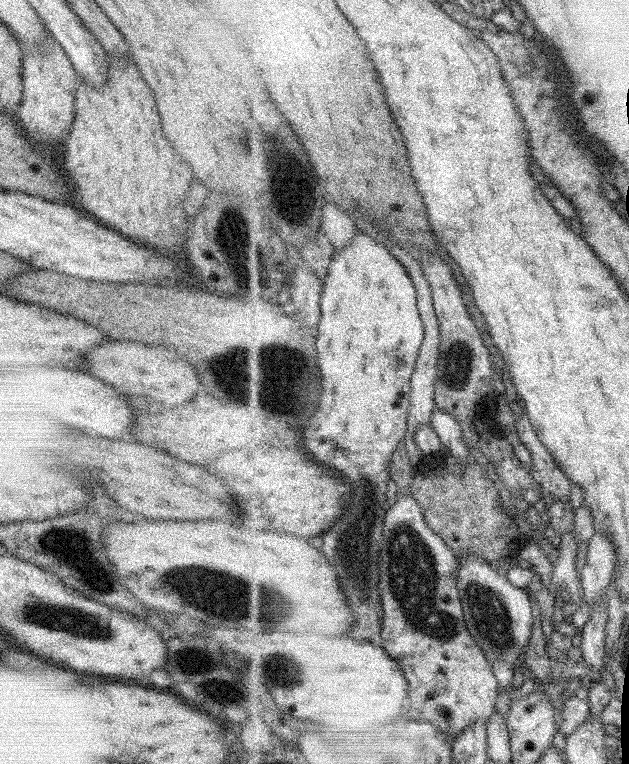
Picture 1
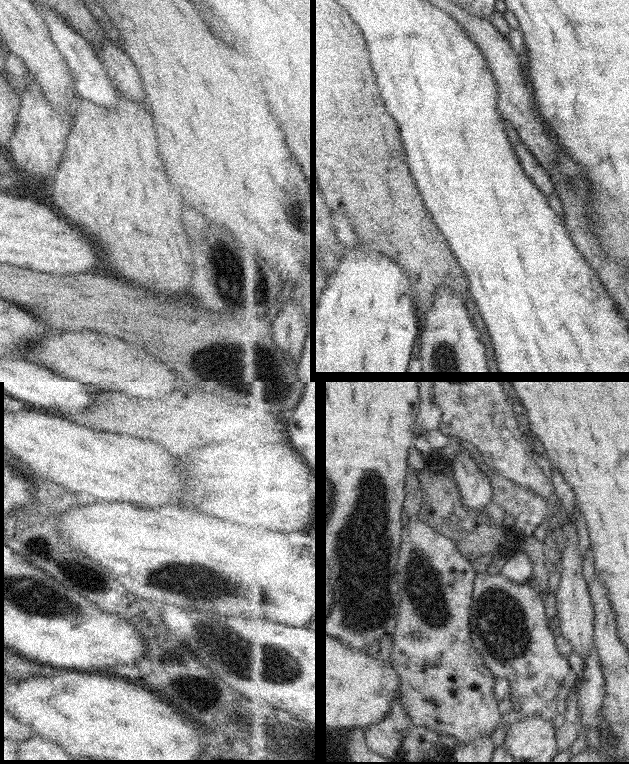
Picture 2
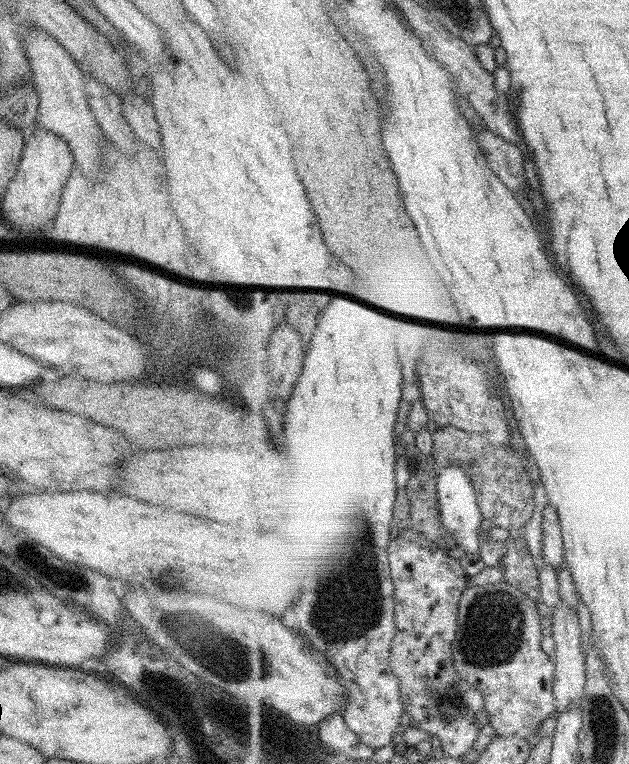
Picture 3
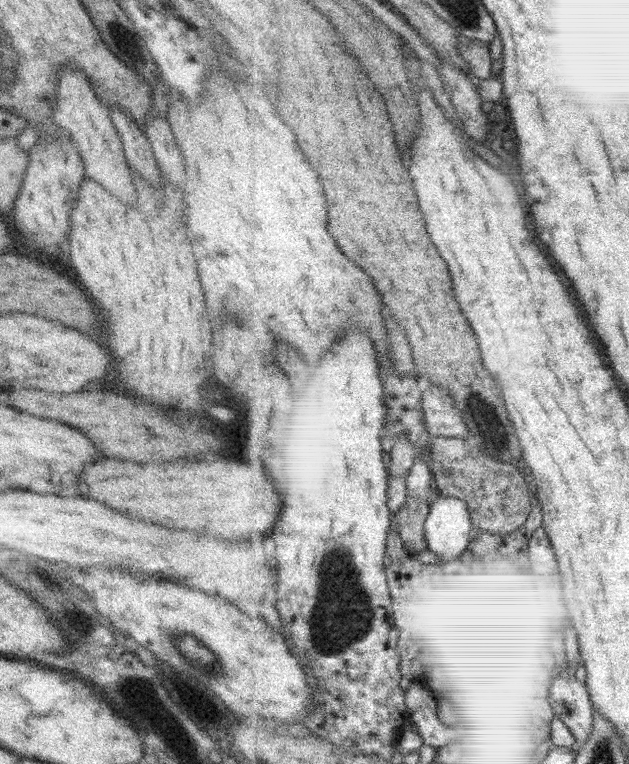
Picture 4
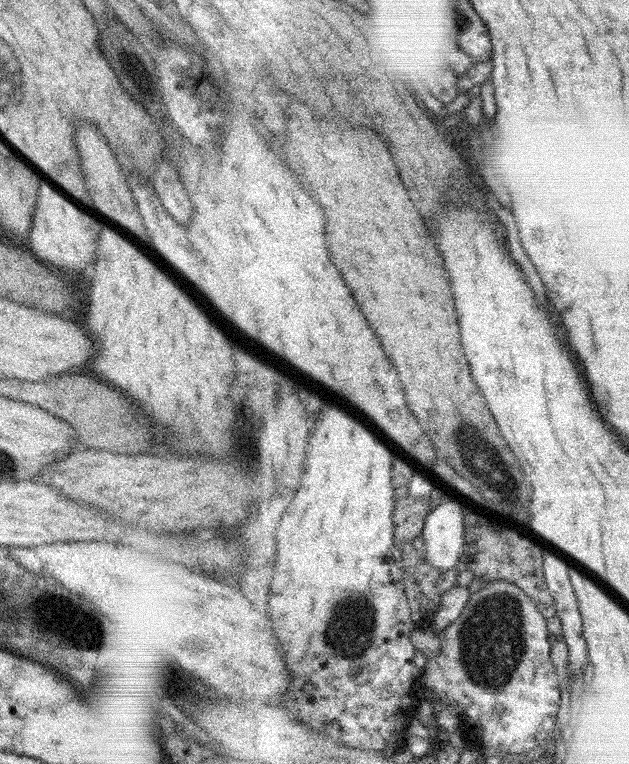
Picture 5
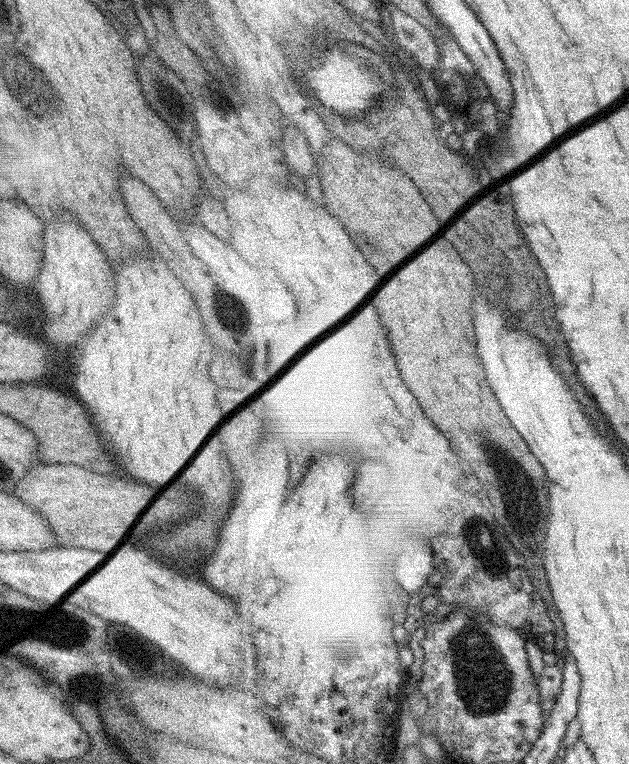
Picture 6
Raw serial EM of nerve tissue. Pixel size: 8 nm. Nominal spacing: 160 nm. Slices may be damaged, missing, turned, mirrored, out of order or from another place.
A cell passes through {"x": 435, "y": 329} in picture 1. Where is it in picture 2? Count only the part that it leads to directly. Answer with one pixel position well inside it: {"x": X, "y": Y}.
{"x": 430, "y": 415}

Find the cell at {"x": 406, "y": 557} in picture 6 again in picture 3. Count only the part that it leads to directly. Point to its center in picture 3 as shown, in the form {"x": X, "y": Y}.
{"x": 461, "y": 513}

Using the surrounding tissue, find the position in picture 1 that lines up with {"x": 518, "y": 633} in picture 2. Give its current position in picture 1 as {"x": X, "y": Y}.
{"x": 507, "y": 635}

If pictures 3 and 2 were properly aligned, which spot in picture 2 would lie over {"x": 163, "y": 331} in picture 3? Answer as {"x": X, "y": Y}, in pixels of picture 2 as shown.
{"x": 154, "y": 345}

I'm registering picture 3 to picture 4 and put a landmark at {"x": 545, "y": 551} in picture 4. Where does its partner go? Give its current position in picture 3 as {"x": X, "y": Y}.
{"x": 547, "y": 545}

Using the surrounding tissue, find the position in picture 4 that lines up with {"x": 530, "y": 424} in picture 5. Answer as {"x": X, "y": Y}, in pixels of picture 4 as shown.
{"x": 540, "y": 411}

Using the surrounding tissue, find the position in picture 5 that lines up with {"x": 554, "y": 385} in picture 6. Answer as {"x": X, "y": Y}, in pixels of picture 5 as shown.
{"x": 551, "y": 404}

